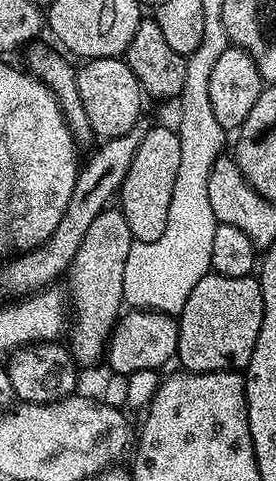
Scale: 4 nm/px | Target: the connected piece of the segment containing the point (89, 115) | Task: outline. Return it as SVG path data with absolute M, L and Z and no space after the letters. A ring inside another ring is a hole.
M93 57L77 68L76 78L78 95L82 95L82 107L86 107L86 119L90 119L90 127L97 138L126 135L126 131L130 131L141 120L140 84L134 71L130 71L127 60L120 57Z

